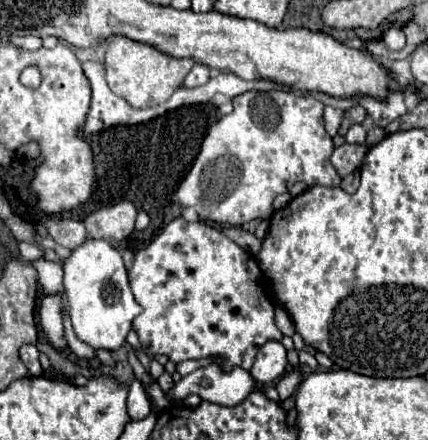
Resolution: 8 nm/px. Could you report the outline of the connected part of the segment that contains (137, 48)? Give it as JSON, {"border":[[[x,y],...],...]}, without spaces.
{"border":[[[113,36],[105,54],[105,70],[107,70],[109,88],[135,108],[147,108],[147,106],[157,106],[165,102],[173,94],[173,90],[177,90],[183,84],[193,64],[195,60],[191,58],[179,60],[179,58],[167,56],[155,46],[135,42],[127,36]]]}

